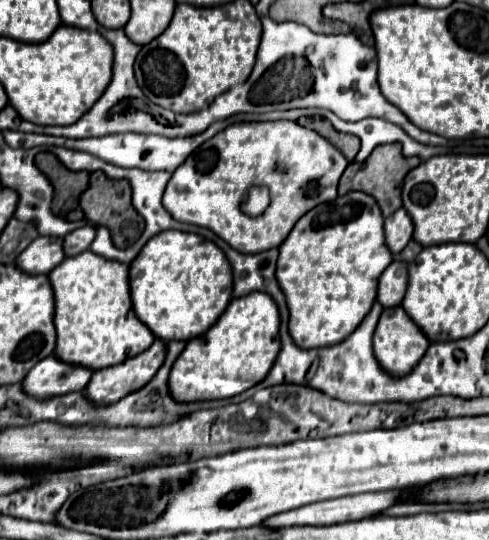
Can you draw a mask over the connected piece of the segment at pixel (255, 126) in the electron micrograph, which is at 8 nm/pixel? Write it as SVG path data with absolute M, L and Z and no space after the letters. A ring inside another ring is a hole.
M279 120L279 122L239 122L227 126L223 132L215 134L203 148L197 148L171 176L165 194L163 206L165 210L179 222L205 226L213 230L219 238L223 238L233 250L241 254L259 254L269 248L281 246L287 238L295 222L311 208L331 202L337 198L337 182L347 168L347 158L337 152L333 144L329 144L323 136L313 130L299 126L297 122ZM251 186L269 186L271 188L271 204L265 214L251 218L245 216L239 206L245 198L245 190Z

